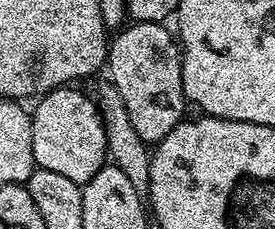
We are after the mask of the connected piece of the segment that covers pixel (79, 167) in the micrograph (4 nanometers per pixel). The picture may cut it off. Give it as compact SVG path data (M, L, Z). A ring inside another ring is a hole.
M60 86L51 89L50 92L38 97L36 108L31 112L31 134L33 136L33 158L38 167L45 170L53 170L56 174L62 174L77 185L88 184L104 167L107 156L107 139L103 129L103 119L99 116L99 107L94 99L83 92L78 92L75 86Z

